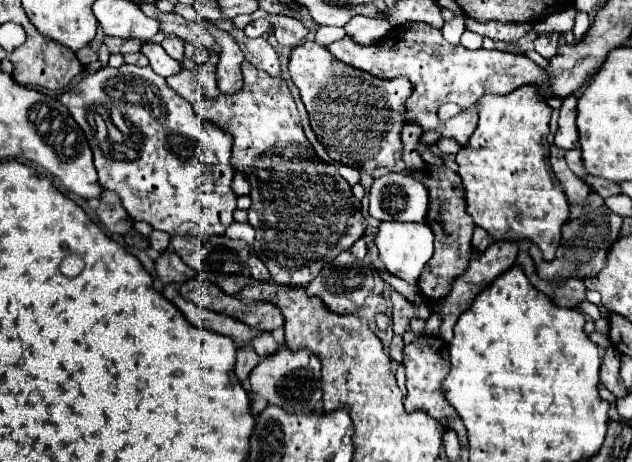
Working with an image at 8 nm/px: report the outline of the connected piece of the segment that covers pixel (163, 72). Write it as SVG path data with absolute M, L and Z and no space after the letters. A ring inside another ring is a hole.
M153 42L143 44L141 52L149 58L151 68L153 68L159 76L167 78L167 76L175 76L175 74L179 74L179 72L181 72L181 64L179 64L177 60L169 58L169 56L167 56L167 52L165 52L159 44L153 44Z

